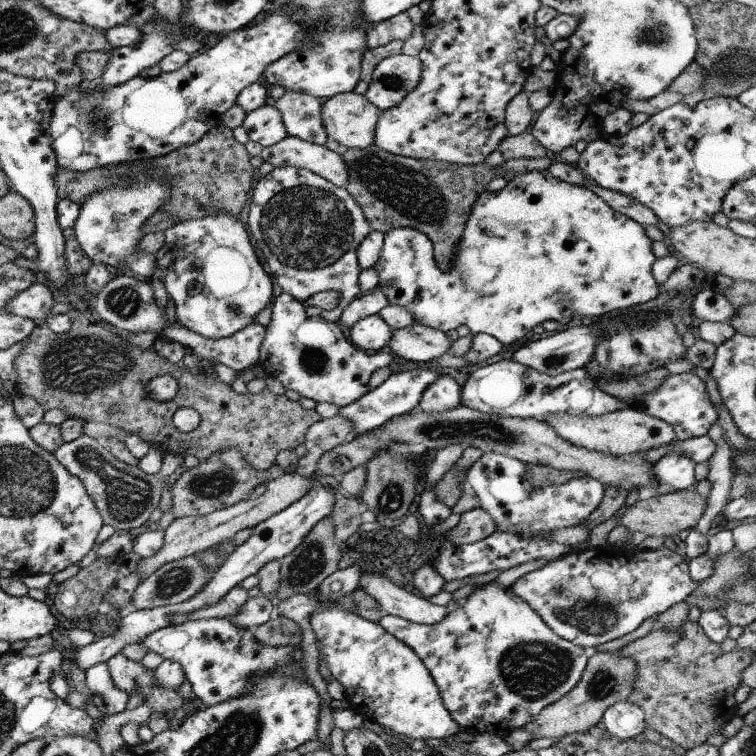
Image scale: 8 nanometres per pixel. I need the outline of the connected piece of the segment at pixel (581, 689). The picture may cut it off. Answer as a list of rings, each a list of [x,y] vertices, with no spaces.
[[[595,652],[589,655],[579,682],[551,704],[542,708],[521,730],[533,734],[533,739],[553,738],[557,740],[565,735],[585,732],[595,725],[600,725],[600,716],[616,702],[623,702],[633,693],[635,662],[623,658],[618,652]]]

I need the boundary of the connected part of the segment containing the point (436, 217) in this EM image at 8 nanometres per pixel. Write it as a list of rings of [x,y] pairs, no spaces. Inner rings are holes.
[[[375,145],[367,146],[367,148],[347,148],[339,156],[345,162],[347,176],[349,176],[344,189],[361,207],[363,216],[372,230],[378,230],[384,233],[393,228],[406,227],[411,224],[411,228],[427,236],[430,243],[430,260],[437,265],[439,270],[443,270],[443,272],[447,272],[447,269],[451,266],[451,260],[455,256],[453,250],[457,248],[457,242],[459,242],[461,232],[463,232],[464,222],[469,214],[469,210],[473,202],[477,199],[477,196],[485,190],[487,183],[491,182],[495,176],[502,177],[505,172],[514,172],[514,174],[519,172],[541,172],[549,168],[551,164],[551,160],[545,155],[541,156],[541,158],[506,160],[497,166],[491,166],[485,163],[459,166],[394,155],[379,150]]]

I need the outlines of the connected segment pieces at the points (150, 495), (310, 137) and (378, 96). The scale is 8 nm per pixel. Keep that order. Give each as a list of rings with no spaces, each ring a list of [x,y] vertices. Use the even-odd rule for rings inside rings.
[[[84,433],[75,440],[62,443],[52,453],[69,474],[81,480],[87,496],[99,510],[103,524],[109,524],[116,532],[133,530],[149,518],[149,514],[157,508],[163,486],[173,480],[182,468],[183,460],[182,456],[169,453],[162,458],[159,470],[155,474],[148,475],[137,467],[117,460],[104,443]]]
[[[285,91],[285,94],[272,104],[279,110],[285,132],[290,137],[323,145],[327,138],[319,116],[322,101],[309,94]]]
[[[403,53],[388,56],[373,68],[363,96],[380,111],[399,104],[411,92],[421,76],[421,61]]]

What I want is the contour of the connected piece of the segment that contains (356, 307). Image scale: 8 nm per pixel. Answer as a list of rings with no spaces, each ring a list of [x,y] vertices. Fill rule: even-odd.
[[[379,289],[369,291],[367,294],[353,298],[339,315],[338,322],[347,328],[351,328],[358,320],[369,315],[377,315],[377,312],[386,304],[387,299]]]

